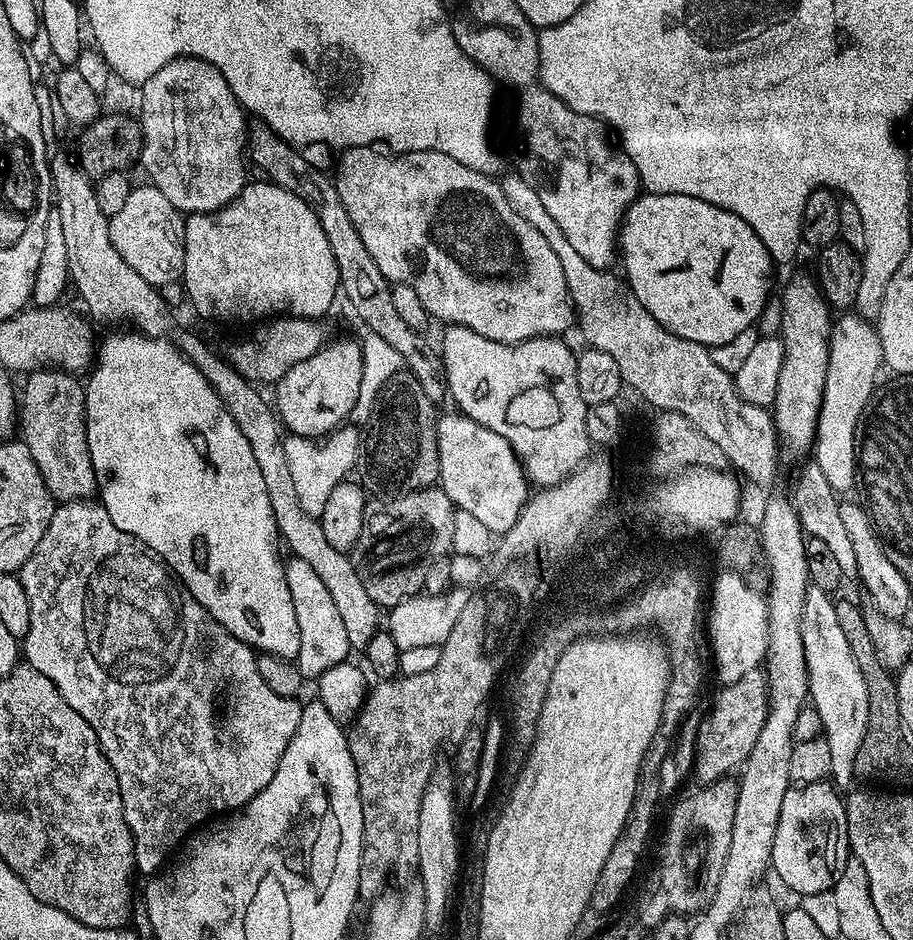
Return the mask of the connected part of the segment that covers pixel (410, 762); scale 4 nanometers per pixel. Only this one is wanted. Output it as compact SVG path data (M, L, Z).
M466 605L462 610L462 614L458 614L458 622L454 622L454 630L450 630L448 637L444 639L444 643L439 645L441 657L438 664L432 670L427 670L424 674L414 674L413 676L403 676L393 678L391 680L381 680L369 691L364 697L364 706L360 709L354 723L351 725L352 733L348 736L348 744L346 751L350 754L350 758L354 762L354 770L356 771L356 781L358 782L358 790L362 798L362 826L364 827L364 849L362 850L362 858L360 859L360 894L359 899L365 902L371 902L385 891L384 883L388 880L391 872L408 872L416 868L418 862L418 810L422 810L422 794L426 790L426 782L430 782L432 772L436 769L438 757L436 751L443 746L447 740L451 742L459 741L460 737L465 736L468 729L473 727L476 711L484 704L484 699L488 696L488 691L492 688L492 683L496 680L496 671L498 670L497 661L488 663L486 656L480 656L481 641L481 607Z

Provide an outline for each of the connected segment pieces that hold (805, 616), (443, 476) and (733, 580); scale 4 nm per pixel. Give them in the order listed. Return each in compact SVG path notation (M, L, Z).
M809 585L802 608L802 642L803 653L806 654L809 699L819 715L822 738L830 748L830 778L837 789L846 790L855 781L854 758L865 738L869 698L866 680L839 625L834 603L829 593Z
M451 411L445 416L443 413L436 422L436 449L440 467L438 487L457 509L474 514L489 532L511 533L530 499L530 481L524 465L502 434L486 430L486 426L459 411Z
M724 570L720 574L712 588L712 613L707 613L706 631L710 656L713 661L716 659L716 672L720 675L719 683L725 685L738 682L742 674L750 674L750 670L760 668L765 663L768 654L768 601L739 576L739 571Z

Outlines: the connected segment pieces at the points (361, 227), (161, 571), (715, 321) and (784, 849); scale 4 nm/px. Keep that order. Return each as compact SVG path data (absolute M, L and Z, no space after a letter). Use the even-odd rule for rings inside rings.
M365 146L362 148L349 148L339 157L338 163L334 169L334 183L338 190L338 198L342 198L342 206L346 206L346 214L350 214L350 222L354 222L354 230L358 230L358 234L362 237L362 242L366 246L366 250L370 250L370 258L374 258L374 263L378 265L378 270L382 270L382 274L392 284L405 283L418 294L418 299L422 302L422 306L428 312L429 317L433 321L441 320L441 325L457 324L464 326L470 330L474 330L474 334L482 334L482 338L490 338L494 342L502 342L503 344L521 344L524 340L533 340L535 336L560 336L568 327L574 324L574 309L572 299L570 298L570 290L566 286L566 278L562 274L562 266L558 263L558 254L554 254L554 250L550 250L550 242L546 242L546 238L542 238L542 234L538 234L538 230L534 230L534 226L530 226L530 222L526 222L522 218L518 218L518 214L514 214L514 210L510 210L510 202L506 202L506 194L502 194L499 183L493 177L482 174L478 170L470 170L470 166L462 166L462 162L458 162L458 158L450 158L450 154L442 154L441 152L406 152L403 154L393 154L388 150L381 150L376 146Z
M95 499L57 503L52 509L50 526L46 526L46 534L42 534L42 542L38 542L34 554L26 558L18 575L26 590L26 602L30 602L30 626L22 638L23 659L34 670L46 674L46 678L50 678L50 682L58 686L66 703L78 714L82 714L86 722L90 722L104 751L104 757L108 759L118 778L124 817L134 838L135 871L139 875L141 872L144 878L155 877L193 829L217 814L231 814L243 809L250 798L254 798L254 794L258 794L270 783L274 778L274 770L278 770L278 762L286 746L294 743L295 734L300 728L301 701L274 694L274 690L270 690L270 686L262 682L262 674L258 674L257 653L253 648L234 638L234 634L226 631L192 595L185 592L163 560L153 556L139 540L126 534L126 530L118 530L118 526L110 522L110 514L106 514L103 504Z
M648 192L636 197L620 221L618 256L624 260L623 279L632 293L658 318L666 330L703 344L705 348L722 346L730 338L738 338L742 330L753 327L763 314L768 297L773 291L772 255L762 246L762 238L750 230L738 214L722 210L702 198L690 198L690 194L658 194Z
M828 782L798 784L790 786L786 790L786 798L782 798L782 814L778 818L778 830L774 830L774 846L772 847L772 863L770 868L773 873L776 871L777 878L780 879L790 891L797 892L797 897L803 898L810 894L818 894L819 892L831 892L832 887L838 882L838 878L842 874L842 870L846 866L846 862L850 855L848 846L848 823L846 822L846 810L844 809L844 806L845 801L842 799L841 793Z

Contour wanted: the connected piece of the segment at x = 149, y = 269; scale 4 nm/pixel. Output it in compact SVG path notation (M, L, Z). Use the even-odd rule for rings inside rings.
M144 182L144 185L133 187L130 199L124 203L122 210L114 214L108 221L110 226L110 242L114 242L114 250L122 254L122 262L126 262L139 274L146 278L146 282L157 286L172 284L181 279L184 274L184 221L185 217L176 209L174 202L162 194L151 182Z

